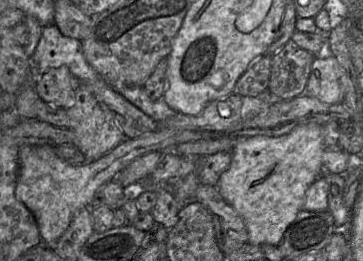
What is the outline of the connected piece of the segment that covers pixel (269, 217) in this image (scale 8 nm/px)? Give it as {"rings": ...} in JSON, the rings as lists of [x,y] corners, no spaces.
{"rings":[[[316,123],[298,126],[277,137],[237,139],[231,150],[230,166],[221,174],[217,187],[222,198],[243,219],[250,244],[281,244],[286,229],[303,210],[308,188],[324,173],[324,150],[323,125]]]}

